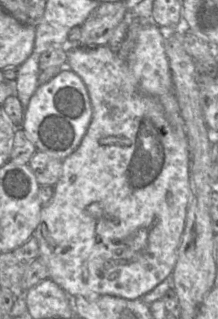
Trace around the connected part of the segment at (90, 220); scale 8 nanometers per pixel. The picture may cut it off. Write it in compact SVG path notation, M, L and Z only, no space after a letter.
M69 45L66 67L74 71L86 85L93 114L88 131L78 149L62 160L62 175L54 186L54 195L51 201L42 208L40 222L34 234L39 242L39 256L42 257L48 268L49 278L59 284L70 297L108 294L130 300L141 299L161 282L171 278L178 259L179 245L191 201L189 147L184 120L183 127L174 127L166 117L161 104L139 89L127 60L119 58L108 45L98 47Z

